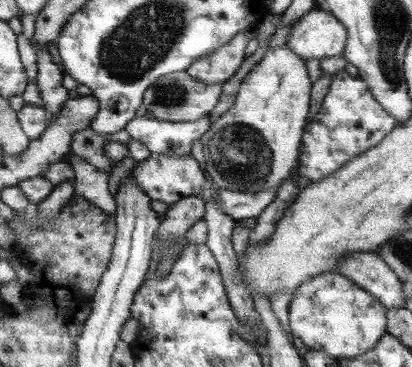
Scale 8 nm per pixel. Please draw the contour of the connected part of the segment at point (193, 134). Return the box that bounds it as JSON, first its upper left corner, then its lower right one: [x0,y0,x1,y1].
[124,116,211,156]

